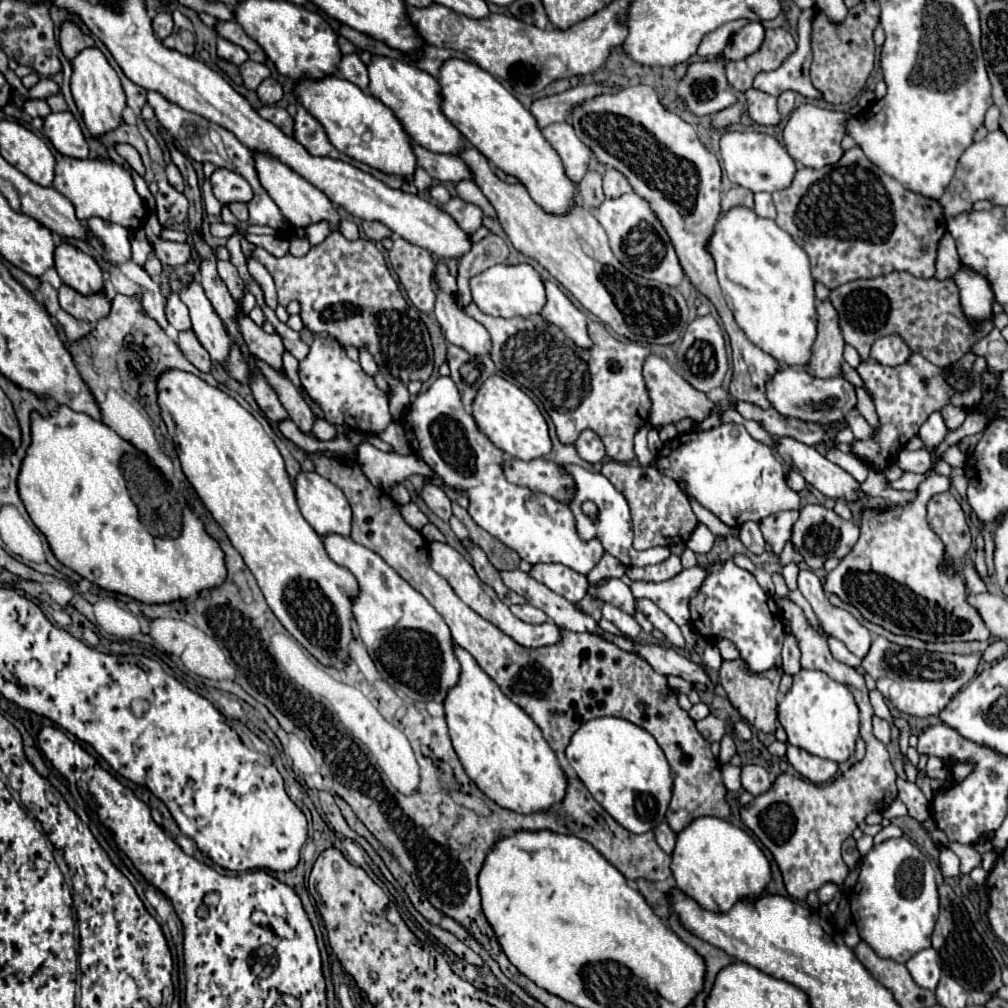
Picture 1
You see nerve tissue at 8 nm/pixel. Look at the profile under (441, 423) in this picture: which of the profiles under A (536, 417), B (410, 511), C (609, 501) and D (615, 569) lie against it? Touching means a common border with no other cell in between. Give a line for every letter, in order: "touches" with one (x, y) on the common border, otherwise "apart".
A: touches (487, 435)
B: apart
C: touches (579, 536)
D: touches (597, 563)

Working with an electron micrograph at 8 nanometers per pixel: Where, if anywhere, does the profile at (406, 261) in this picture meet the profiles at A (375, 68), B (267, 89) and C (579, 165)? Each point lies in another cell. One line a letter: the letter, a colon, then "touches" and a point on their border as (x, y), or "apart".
A: apart
B: apart
C: apart

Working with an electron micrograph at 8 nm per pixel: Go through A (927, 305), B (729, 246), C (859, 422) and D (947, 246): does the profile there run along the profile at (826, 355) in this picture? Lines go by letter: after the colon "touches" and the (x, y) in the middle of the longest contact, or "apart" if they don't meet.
A: touches (837, 320)
B: touches (815, 335)
C: apart
D: apart

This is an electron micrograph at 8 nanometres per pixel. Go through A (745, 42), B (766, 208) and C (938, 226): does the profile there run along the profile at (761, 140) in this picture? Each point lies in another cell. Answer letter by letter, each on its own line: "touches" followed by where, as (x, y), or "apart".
A: apart
B: touches (764, 191)
C: touches (790, 184)

